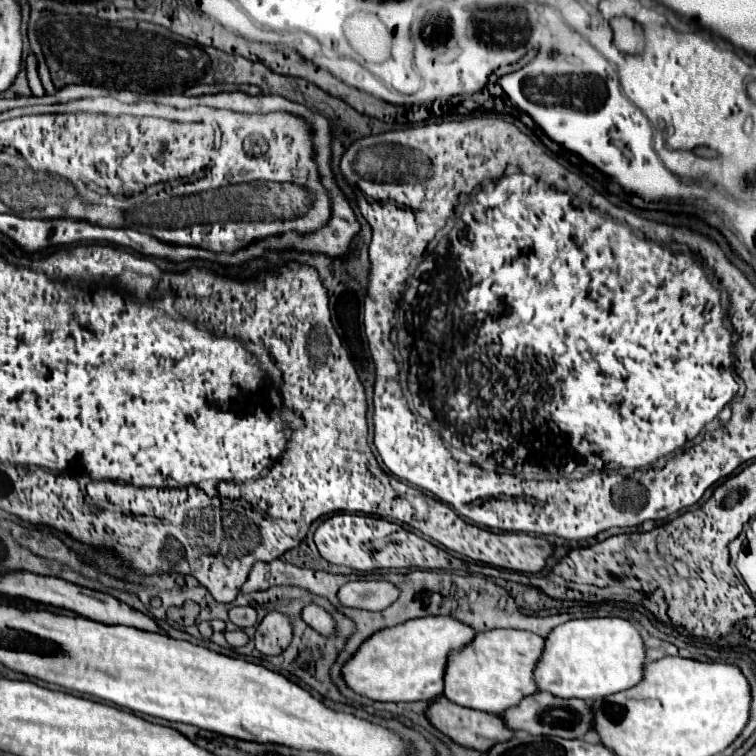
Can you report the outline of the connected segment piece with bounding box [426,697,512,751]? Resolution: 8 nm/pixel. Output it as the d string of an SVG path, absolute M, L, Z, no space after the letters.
M434 697L430 701L430 705L426 709L426 719L430 721L432 727L436 727L440 733L448 735L454 743L458 743L462 747L476 749L476 751L486 751L496 741L504 741L504 739L512 737L512 731L506 729L506 725L502 723L502 719L498 715L468 709L468 707L460 707L460 705L452 703L452 701L448 701L446 697Z

